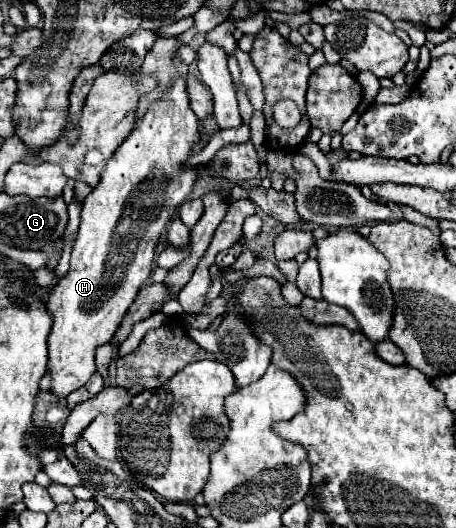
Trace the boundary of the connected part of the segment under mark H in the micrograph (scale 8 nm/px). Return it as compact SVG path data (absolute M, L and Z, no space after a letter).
M186 76L172 80L172 86L164 96L150 104L144 118L136 122L130 136L118 146L102 172L98 186L84 198L80 230L72 248L70 270L52 288L48 298L48 314L52 316L52 330L48 336L48 366L52 370L52 392L58 396L68 396L88 382L94 374L96 346L110 342L126 314L138 296L140 288L152 274L152 264L156 256L156 246L162 232L172 222L174 212L188 200L198 172L196 166L186 166L186 160L194 154L194 146L200 140L200 120L190 108Z

